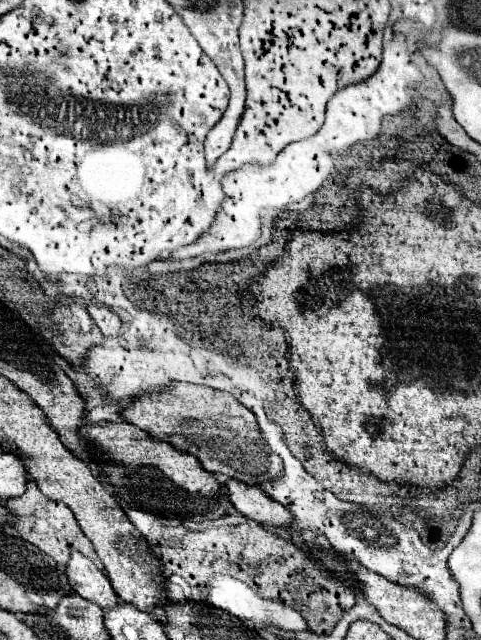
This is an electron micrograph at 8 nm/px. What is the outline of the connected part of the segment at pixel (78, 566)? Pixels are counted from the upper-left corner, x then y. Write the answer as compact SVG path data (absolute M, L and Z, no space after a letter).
M71 555L71 563L67 565L67 577L77 595L99 605L101 609L109 609L119 603L109 577L101 569L97 569L93 561L89 561L85 555Z

